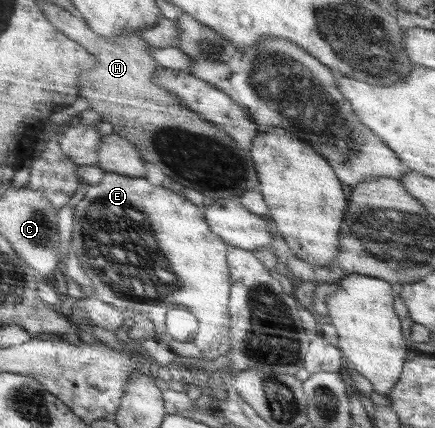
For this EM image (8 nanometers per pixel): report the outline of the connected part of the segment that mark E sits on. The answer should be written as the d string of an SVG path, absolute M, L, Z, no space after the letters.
M106 172L102 181L97 185L90 185L84 193L84 198L75 205L74 225L72 226L71 249L74 250L84 273L91 279L95 297L113 305L118 311L130 309L134 313L154 313L148 319L154 325L164 325L164 313L167 311L142 311L138 303L126 303L118 297L124 295L132 301L164 301L168 295L168 303L175 306L186 305L192 309L199 323L195 336L188 341L175 340L167 333L167 327L154 327L155 338L167 343L176 353L212 361L220 355L230 351L230 314L228 311L230 286L227 253L230 246L222 241L206 223L204 207L196 207L194 203L186 201L184 195L174 193L162 186L152 185L144 177L132 177L119 173Z

